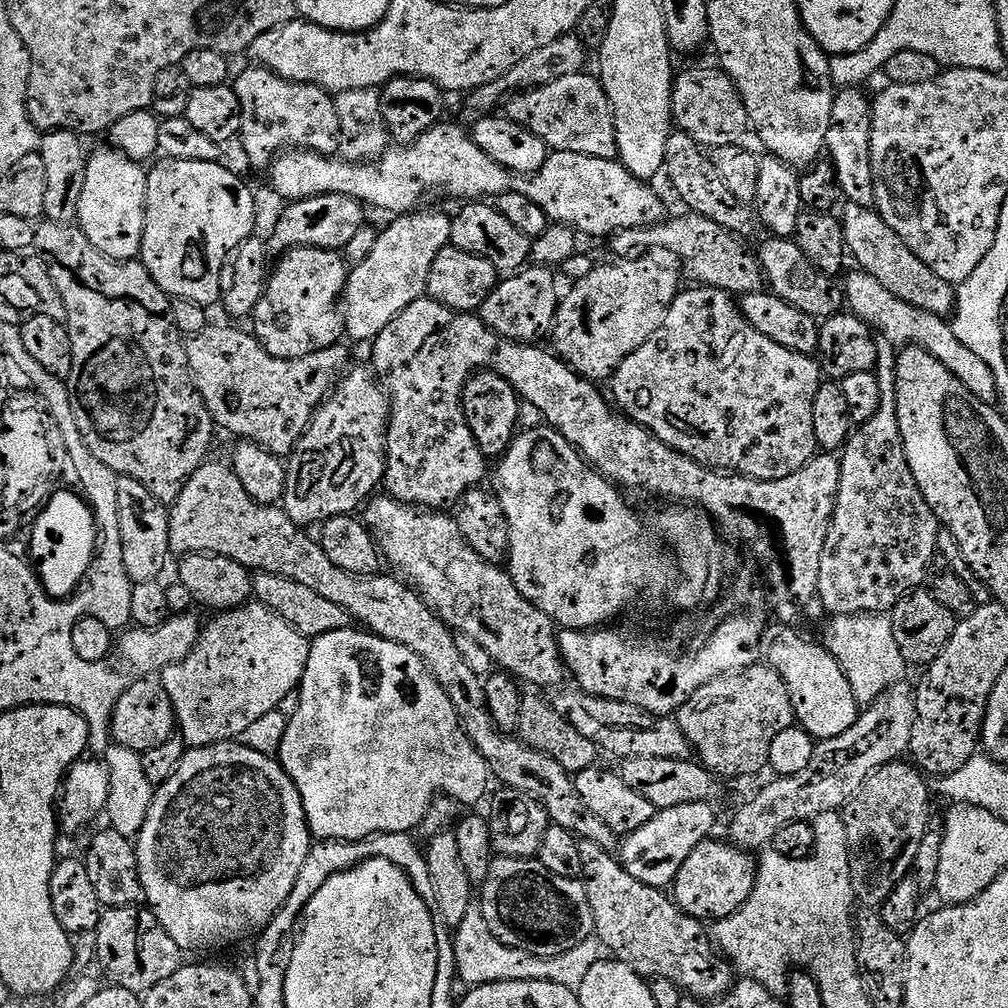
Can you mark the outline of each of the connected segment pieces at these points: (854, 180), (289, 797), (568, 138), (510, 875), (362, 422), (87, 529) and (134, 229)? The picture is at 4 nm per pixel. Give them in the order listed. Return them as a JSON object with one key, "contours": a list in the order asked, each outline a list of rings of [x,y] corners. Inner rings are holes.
{"contours":[[[[846,88],[839,91],[832,103],[832,120],[827,128],[825,140],[826,152],[832,163],[834,178],[847,203],[871,209],[875,205],[873,198],[872,163],[869,154],[869,134],[871,132],[871,107],[869,101],[858,93],[857,89]]],[[[243,742],[211,744],[205,748],[188,748],[180,759],[180,765],[166,783],[155,789],[152,805],[144,819],[140,835],[135,837],[136,869],[140,875],[140,887],[143,899],[148,899],[152,907],[151,915],[164,932],[183,950],[204,952],[207,948],[228,948],[231,944],[240,944],[243,940],[255,937],[264,931],[275,915],[282,910],[294,889],[298,872],[314,843],[312,831],[308,829],[308,819],[302,806],[302,798],[291,778],[280,767],[279,759],[263,756],[250,750]]],[[[583,70],[523,94],[513,95],[512,97],[516,97],[508,104],[507,119],[521,124],[526,130],[542,138],[544,145],[551,151],[616,160],[616,136],[602,107],[600,81],[595,75],[587,74],[588,72]],[[572,84],[576,84],[576,92],[572,89]]],[[[496,856],[492,861],[488,877],[478,892],[478,906],[482,923],[499,944],[513,953],[525,952],[528,956],[537,956],[540,962],[567,957],[574,949],[581,947],[587,936],[593,935],[592,911],[586,898],[584,881],[580,878],[562,878],[547,872],[539,859],[519,860],[509,856]]],[[[364,368],[349,371],[333,387],[286,457],[282,507],[296,524],[320,526],[335,516],[355,513],[381,487],[390,409],[381,385]]],[[[57,489],[37,513],[29,531],[34,568],[44,591],[51,599],[69,597],[95,558],[96,524],[87,501],[68,491]]],[[[113,147],[100,148],[87,157],[78,194],[75,223],[85,238],[111,260],[135,260],[139,257],[144,233],[144,191],[146,172],[137,161]]]]}

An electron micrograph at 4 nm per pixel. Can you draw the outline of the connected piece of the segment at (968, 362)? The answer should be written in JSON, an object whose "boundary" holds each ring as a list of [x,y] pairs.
{"boundary":[[[861,270],[853,271],[842,280],[843,297],[851,315],[857,316],[873,333],[879,334],[895,346],[911,346],[929,352],[938,362],[942,362],[942,366],[946,366],[946,370],[950,370],[950,374],[954,374],[963,382],[966,390],[974,394],[974,398],[978,398],[983,404],[997,403],[996,383],[992,371],[972,350],[958,342],[951,323],[945,317],[936,316],[910,302],[904,302],[890,294],[889,290],[870,274]]]}

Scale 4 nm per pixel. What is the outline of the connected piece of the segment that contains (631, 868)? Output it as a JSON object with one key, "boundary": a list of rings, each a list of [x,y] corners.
{"boundary":[[[683,803],[682,806],[659,809],[650,822],[621,841],[618,848],[620,864],[632,878],[644,885],[661,890],[673,885],[690,852],[713,833],[716,822],[714,809],[708,803]]]}

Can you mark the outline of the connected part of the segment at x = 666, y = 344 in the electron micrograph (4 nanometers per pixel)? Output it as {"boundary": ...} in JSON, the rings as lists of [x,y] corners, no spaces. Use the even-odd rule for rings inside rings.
{"boundary":[[[692,286],[688,289],[689,292],[681,291],[674,303],[669,304],[668,311],[664,313],[664,320],[655,334],[645,344],[638,346],[638,350],[634,350],[634,354],[630,354],[630,358],[626,358],[622,366],[618,366],[610,381],[613,396],[611,399],[615,407],[629,420],[655,434],[663,444],[704,468],[748,476],[751,480],[781,480],[794,474],[802,466],[806,466],[818,452],[814,438],[814,394],[822,383],[819,363],[813,357],[786,350],[778,346],[778,342],[766,338],[766,334],[762,334],[749,324],[733,297],[727,292],[701,286]]]}

